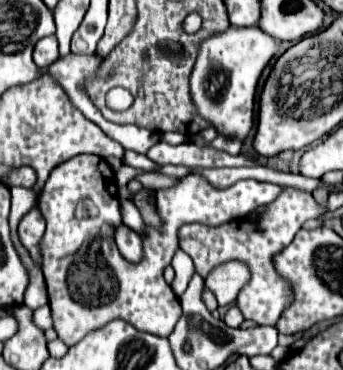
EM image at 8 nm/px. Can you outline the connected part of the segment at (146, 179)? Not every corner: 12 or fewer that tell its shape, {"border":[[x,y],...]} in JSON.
{"border":[[152,172],[139,174],[143,187],[154,191],[174,186],[176,177]]}

